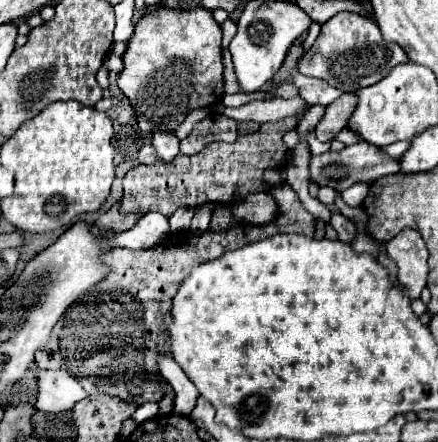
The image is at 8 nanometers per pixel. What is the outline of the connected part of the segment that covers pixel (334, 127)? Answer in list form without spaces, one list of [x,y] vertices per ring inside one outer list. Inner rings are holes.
[[[343,93],[337,101],[333,101],[319,125],[315,127],[315,135],[319,141],[333,141],[335,135],[347,127],[349,117],[353,115],[353,109],[357,107],[357,95],[355,93]]]

